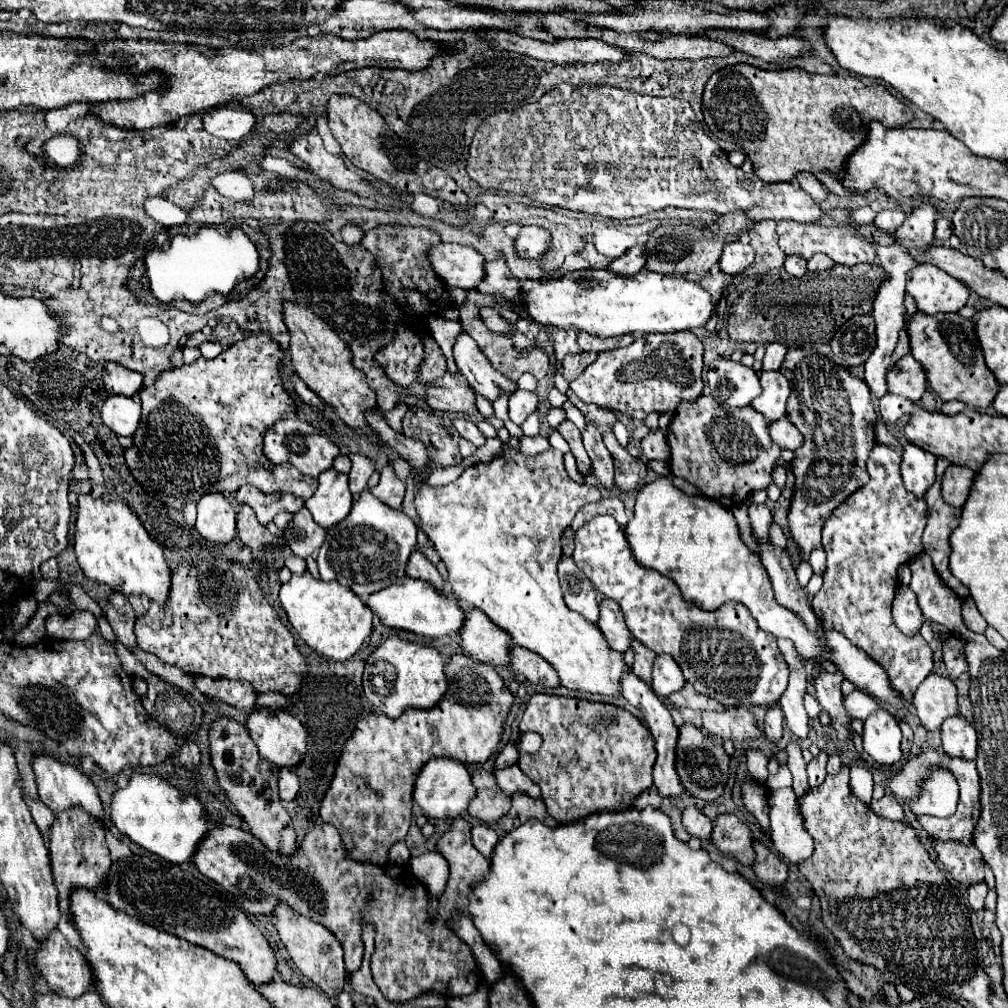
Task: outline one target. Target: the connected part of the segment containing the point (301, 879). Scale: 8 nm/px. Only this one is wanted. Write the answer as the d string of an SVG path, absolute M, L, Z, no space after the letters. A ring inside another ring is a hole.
M456 819L438 841L438 851L450 865L450 879L438 899L436 917L430 917L428 911L428 889L412 875L408 865L388 863L378 867L352 861L330 823L312 825L296 855L276 855L244 829L212 827L192 861L202 875L232 893L250 915L272 915L276 903L288 903L294 911L328 927L344 947L348 973L356 971L362 961L362 927L374 925L376 951L372 955L372 975L386 999L408 1001L426 991L442 997L460 997L474 993L484 979L472 949L450 925L454 911L470 917L468 895L490 873L490 861L476 851L470 831L472 825L466 819Z

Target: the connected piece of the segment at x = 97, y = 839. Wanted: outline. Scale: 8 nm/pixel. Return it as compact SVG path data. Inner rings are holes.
M72 807L68 811L62 811L56 815L56 821L50 829L50 861L52 861L52 875L58 889L58 901L60 911L68 915L70 919L70 895L76 887L98 891L100 883L104 883L104 875L110 871L110 851L104 841L104 829L98 825L96 819L92 819L88 813L84 813L80 807Z

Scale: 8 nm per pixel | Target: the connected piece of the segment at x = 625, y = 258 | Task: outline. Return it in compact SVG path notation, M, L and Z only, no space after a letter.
M638 243L632 249L628 249L622 257L614 259L608 265L608 269L612 269L614 273L620 273L620 275L634 275L644 267L646 259L648 259L648 255L644 255L644 243Z

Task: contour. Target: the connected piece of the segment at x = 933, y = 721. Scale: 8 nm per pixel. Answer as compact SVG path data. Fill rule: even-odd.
M928 675L916 689L912 703L918 711L920 723L928 731L938 731L942 721L958 715L958 691L956 685L942 675Z

